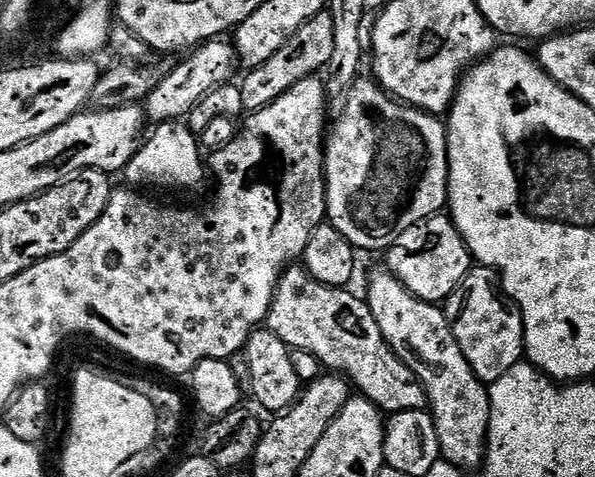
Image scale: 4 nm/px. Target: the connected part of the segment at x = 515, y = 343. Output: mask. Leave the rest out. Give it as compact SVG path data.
M471 268L470 274L458 284L454 294L446 298L444 308L450 320L452 335L456 335L456 343L460 343L464 359L468 359L468 367L472 367L483 383L500 379L504 371L512 371L512 367L523 360L526 340L522 312L506 294L502 278L495 270Z

